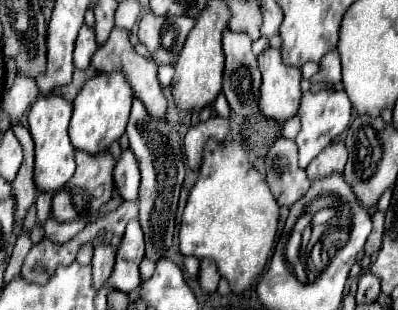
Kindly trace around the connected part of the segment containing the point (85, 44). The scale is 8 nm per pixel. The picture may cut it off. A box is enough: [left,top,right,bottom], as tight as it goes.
[73,26,97,68]

